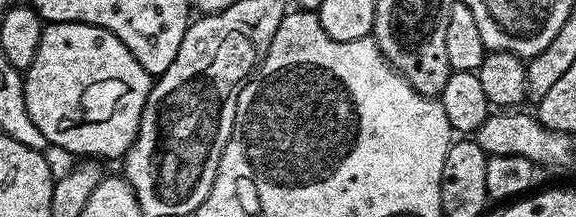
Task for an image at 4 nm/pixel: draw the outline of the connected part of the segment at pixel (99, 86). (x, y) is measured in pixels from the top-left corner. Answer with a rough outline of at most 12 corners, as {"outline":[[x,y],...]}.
{"outline":[[48,23],[24,71],[50,147],[120,159],[154,79],[127,44]]}

